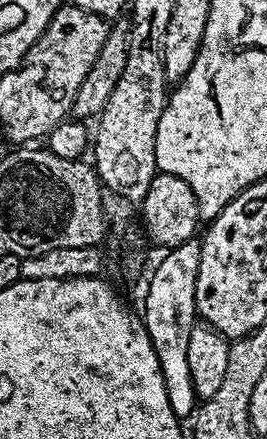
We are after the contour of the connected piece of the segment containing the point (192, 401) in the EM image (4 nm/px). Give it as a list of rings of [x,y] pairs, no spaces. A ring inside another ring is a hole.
[[[194,239],[168,250],[165,258],[152,270],[148,278],[149,290],[145,293],[145,313],[143,320],[145,330],[149,333],[151,343],[155,347],[155,355],[159,359],[159,367],[163,371],[163,379],[167,387],[167,399],[171,403],[171,411],[179,419],[194,416],[195,406],[199,399],[193,394],[191,387],[191,371],[187,368],[187,338],[198,320],[195,303],[195,283],[201,258],[201,241]]]

